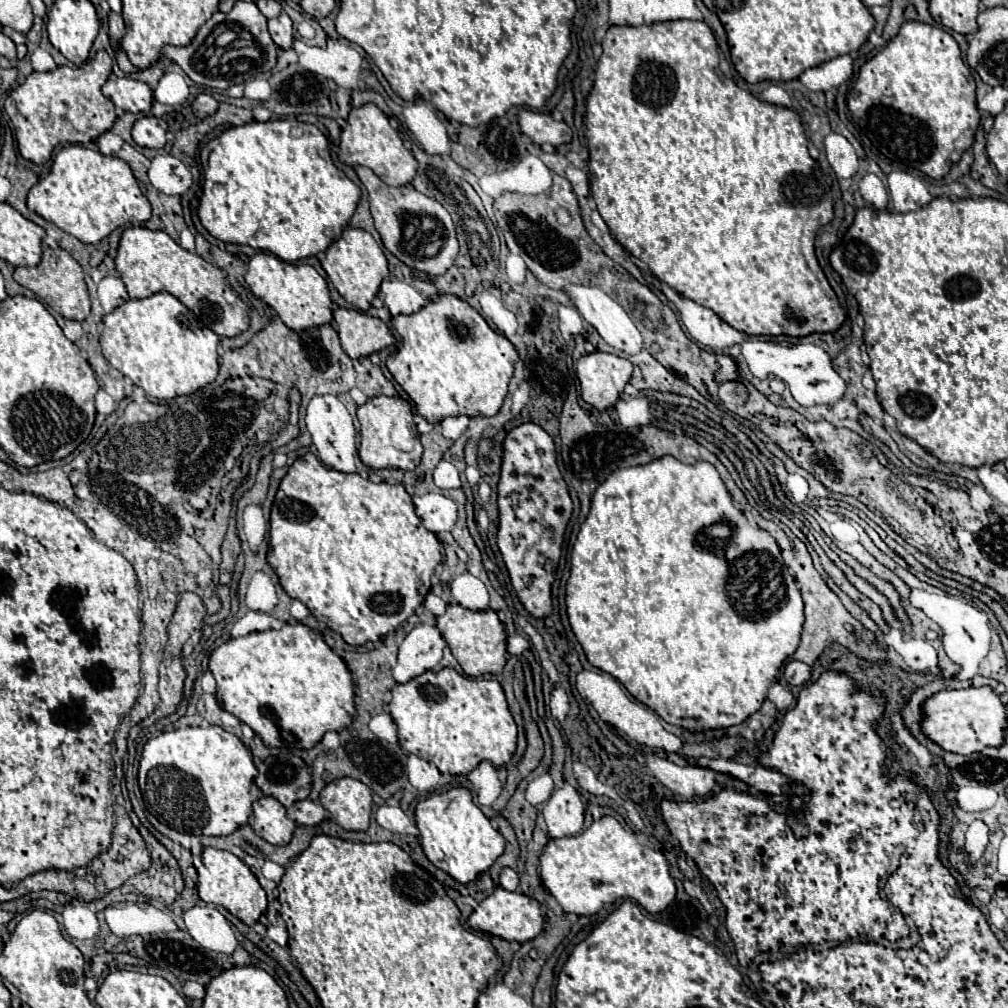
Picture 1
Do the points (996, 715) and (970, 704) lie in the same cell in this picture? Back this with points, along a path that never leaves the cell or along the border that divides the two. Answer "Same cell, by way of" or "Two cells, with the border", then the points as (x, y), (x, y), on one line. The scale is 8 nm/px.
Same cell, by way of (982, 715)

